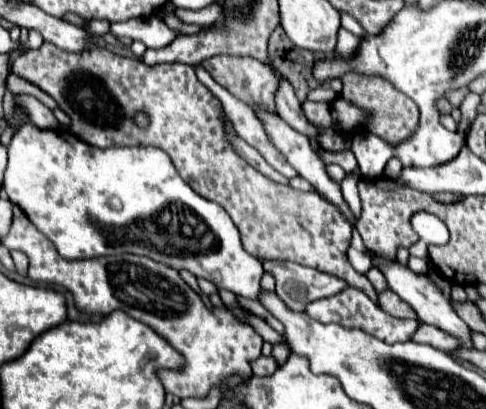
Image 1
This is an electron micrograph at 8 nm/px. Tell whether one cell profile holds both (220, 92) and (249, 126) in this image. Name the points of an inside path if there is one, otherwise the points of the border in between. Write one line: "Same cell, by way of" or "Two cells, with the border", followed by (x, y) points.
Same cell, by way of (249, 124)

